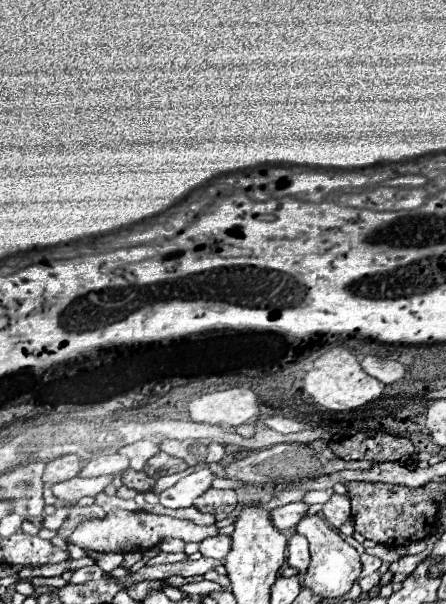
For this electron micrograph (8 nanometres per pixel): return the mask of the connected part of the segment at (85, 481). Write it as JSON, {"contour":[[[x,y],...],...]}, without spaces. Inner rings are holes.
{"contour":[[[100,476],[100,478],[70,478],[66,482],[50,486],[54,496],[60,500],[60,504],[76,504],[82,496],[96,496],[102,492],[114,476]]]}

